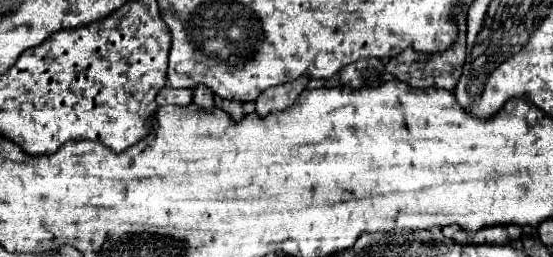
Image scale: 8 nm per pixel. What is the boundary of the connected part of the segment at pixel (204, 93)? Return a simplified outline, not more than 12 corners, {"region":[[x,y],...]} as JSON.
{"region":[[205,85],[193,87],[193,103],[213,109],[213,91]]}

